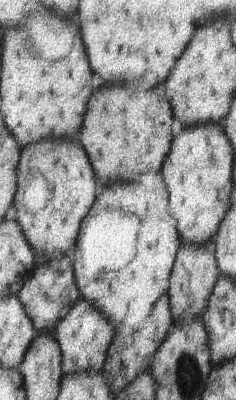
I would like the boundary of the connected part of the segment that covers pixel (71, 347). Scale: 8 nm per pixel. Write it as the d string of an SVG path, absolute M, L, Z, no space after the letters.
M80 299L53 333L57 339L61 352L63 352L63 370L64 377L73 376L73 374L85 374L85 372L103 372L105 362L108 361L109 347L115 338L113 326L109 324L109 319L101 310L97 310L92 302Z

